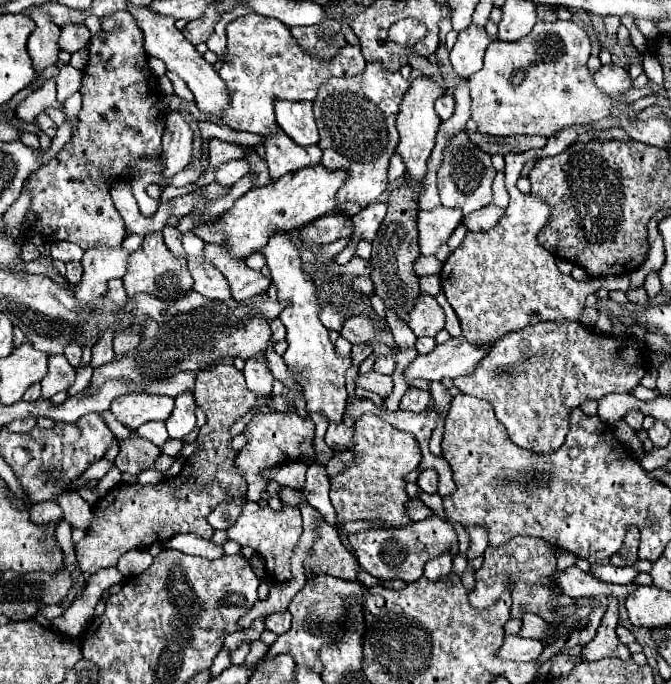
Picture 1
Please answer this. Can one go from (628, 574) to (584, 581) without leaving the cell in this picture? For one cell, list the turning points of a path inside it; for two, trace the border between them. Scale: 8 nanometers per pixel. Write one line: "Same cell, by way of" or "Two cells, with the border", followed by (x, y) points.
Two cells, with the border (590, 571), (595, 577), (598, 577), (598, 580), (606, 581), (607, 583), (629, 584), (634, 582)

